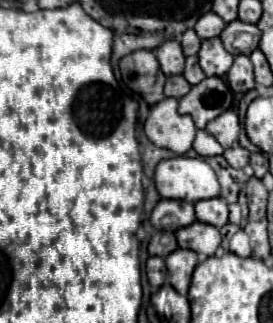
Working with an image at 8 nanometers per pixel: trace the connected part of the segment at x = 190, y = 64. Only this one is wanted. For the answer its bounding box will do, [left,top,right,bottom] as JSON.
[182,57,206,85]

